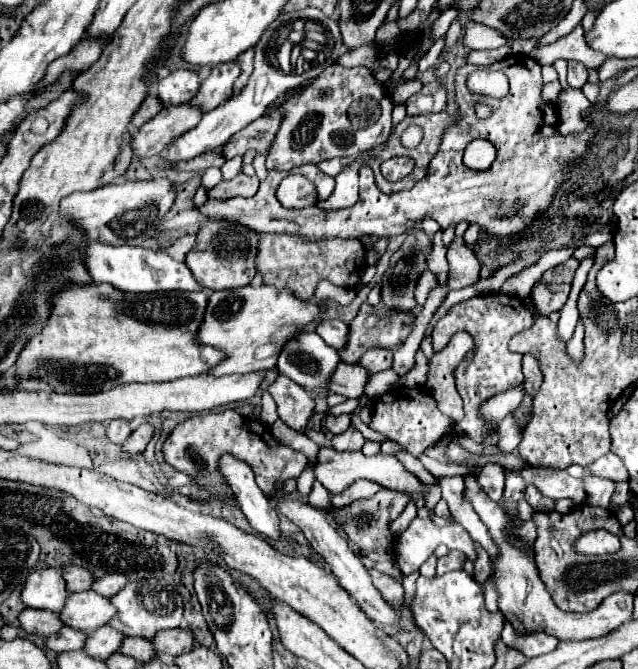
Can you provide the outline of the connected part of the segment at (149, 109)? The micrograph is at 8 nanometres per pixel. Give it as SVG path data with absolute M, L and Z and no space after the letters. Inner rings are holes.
M147 96L141 106L137 108L137 112L133 114L131 118L131 126L133 128L139 128L139 124L145 124L147 120L151 120L151 116L155 116L163 106L159 104L159 98L157 96Z

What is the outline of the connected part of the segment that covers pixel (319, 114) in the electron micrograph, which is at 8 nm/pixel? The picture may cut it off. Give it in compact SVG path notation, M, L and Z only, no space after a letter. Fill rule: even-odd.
M333 64L329 68L325 68L317 80L299 90L297 94L293 94L287 102L285 102L285 118L281 122L281 130L275 136L273 148L267 154L267 168L279 168L289 172L295 166L301 164L315 164L319 160L327 160L327 158L335 158L335 156L355 156L359 152L371 150L383 142L387 142L389 138L389 130L391 130L391 112L393 112L393 100L387 98L387 90L375 80L375 76L371 74L371 70L367 68L343 68L339 64ZM359 100L359 120L357 124L351 118L351 106Z

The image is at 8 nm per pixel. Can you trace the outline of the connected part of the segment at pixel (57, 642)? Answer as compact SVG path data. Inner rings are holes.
M61 628L61 632L57 632L55 636L49 636L45 646L49 650L55 650L55 652L67 652L67 650L81 650L85 646L85 640L87 640L87 634L81 632L81 630L75 630L75 628Z

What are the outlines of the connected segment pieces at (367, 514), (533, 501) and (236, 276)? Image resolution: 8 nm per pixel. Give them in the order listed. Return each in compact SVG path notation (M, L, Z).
M385 488L377 494L373 494L371 498L355 500L345 508L331 506L327 510L327 514L331 516L335 526L347 536L347 540L355 542L359 546L359 550L363 552L363 556L367 556L367 550L389 550L389 544L393 542L393 534L389 530L389 524L405 510L409 500L411 500L411 496L407 496L405 492L391 492Z
M532 484L526 488L525 499L535 511L551 512L554 510L555 501L544 497Z
M207 222L201 226L197 234L197 246L187 254L185 264L193 272L193 276L209 290L231 290L241 288L251 282L255 272L255 246L259 242L259 234L249 228L239 228L237 224L223 222Z

